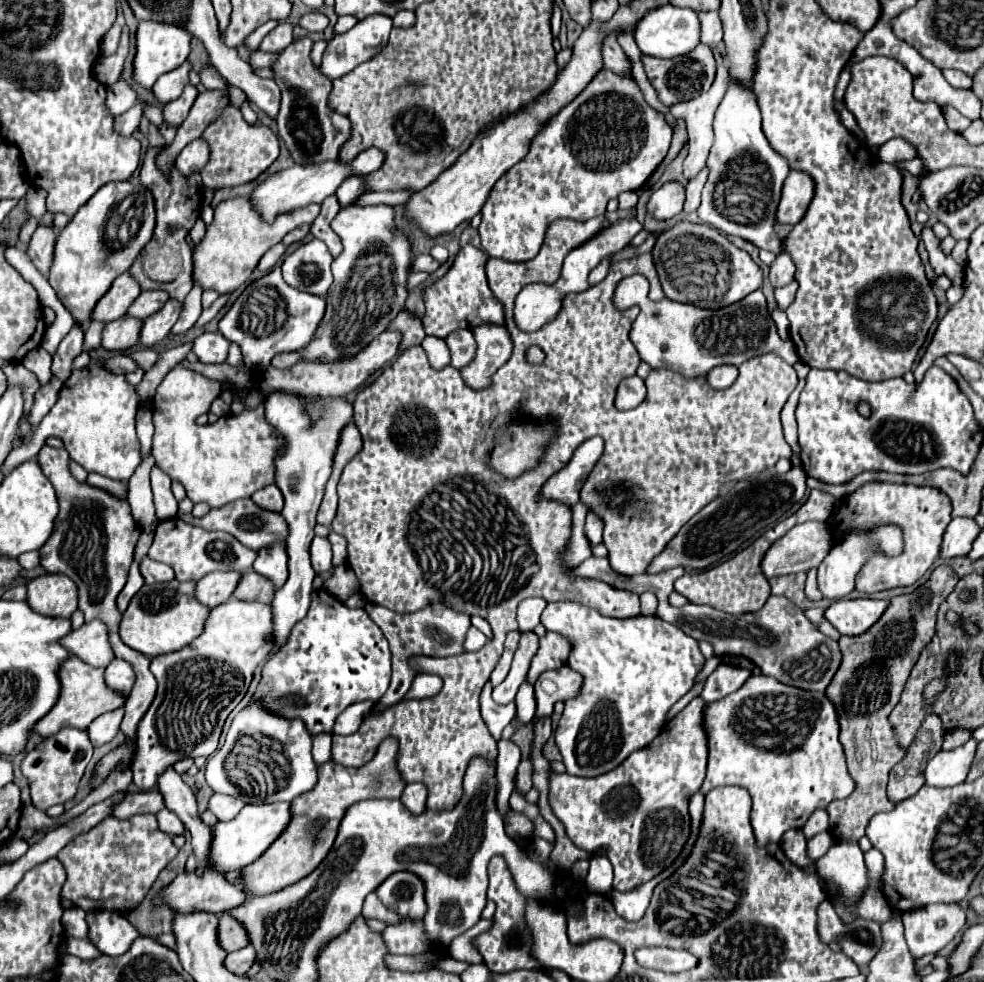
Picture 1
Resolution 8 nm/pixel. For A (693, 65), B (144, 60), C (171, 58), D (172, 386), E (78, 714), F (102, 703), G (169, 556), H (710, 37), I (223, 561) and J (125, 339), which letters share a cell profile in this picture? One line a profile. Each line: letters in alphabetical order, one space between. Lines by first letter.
A
B C
D
E F
G I
H
J

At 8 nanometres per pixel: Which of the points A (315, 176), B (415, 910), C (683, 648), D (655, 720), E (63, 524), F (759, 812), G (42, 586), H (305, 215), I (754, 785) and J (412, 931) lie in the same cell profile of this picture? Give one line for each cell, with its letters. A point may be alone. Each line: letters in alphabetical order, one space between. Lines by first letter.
A
B
C D
E
F I
G
H
J

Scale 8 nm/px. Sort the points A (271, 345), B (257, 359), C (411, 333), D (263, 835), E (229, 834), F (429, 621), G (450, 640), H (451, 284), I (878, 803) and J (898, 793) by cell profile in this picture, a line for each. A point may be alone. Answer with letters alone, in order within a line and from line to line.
A B
C
D E
F G
H
I
J

